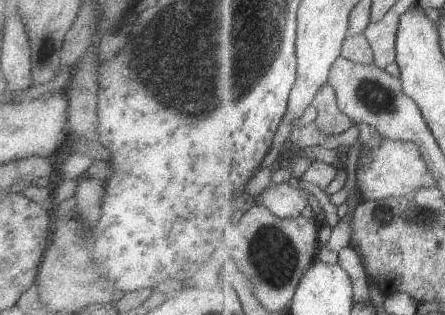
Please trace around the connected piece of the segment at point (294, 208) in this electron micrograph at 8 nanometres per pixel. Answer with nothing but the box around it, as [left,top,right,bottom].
[258,181,309,218]

